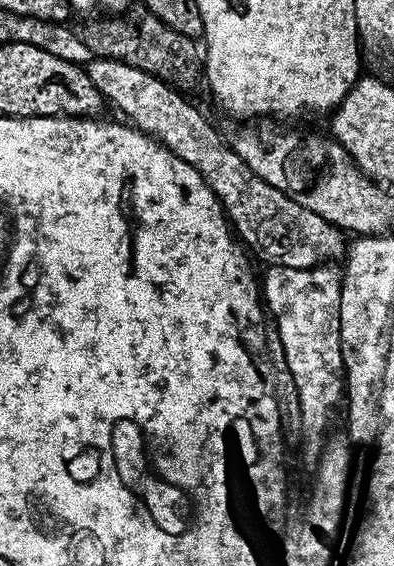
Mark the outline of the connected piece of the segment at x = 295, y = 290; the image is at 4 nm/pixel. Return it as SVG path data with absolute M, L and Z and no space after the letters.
M270 265L261 276L261 298L270 316L277 320L286 361L293 374L301 404L303 440L301 452L318 461L331 415L345 396L343 347L341 346L340 273L331 266L294 268Z

